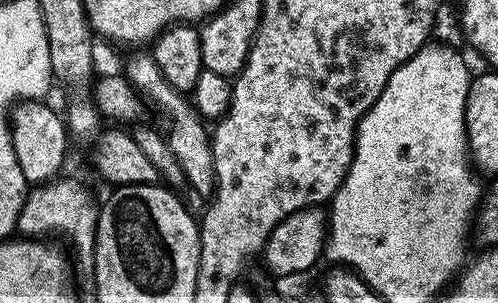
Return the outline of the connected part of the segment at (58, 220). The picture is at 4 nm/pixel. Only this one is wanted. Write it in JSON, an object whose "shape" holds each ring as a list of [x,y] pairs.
{"shape":[[[64,177],[46,181],[44,185],[30,188],[26,192],[25,202],[19,211],[16,232],[25,239],[45,239],[50,236],[48,233],[62,233],[67,240],[74,241],[77,265],[85,275],[89,275],[93,271],[99,205],[98,202],[93,202],[93,197],[83,182],[76,181],[73,177]]]}

